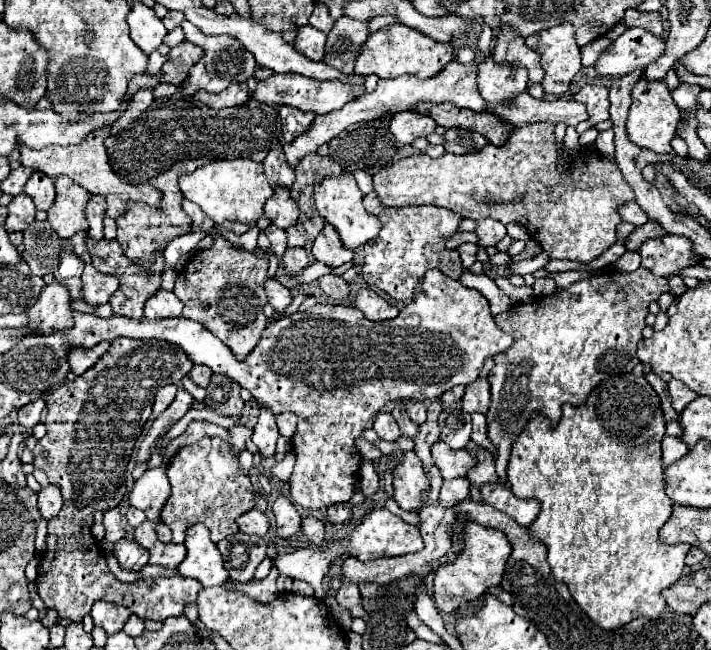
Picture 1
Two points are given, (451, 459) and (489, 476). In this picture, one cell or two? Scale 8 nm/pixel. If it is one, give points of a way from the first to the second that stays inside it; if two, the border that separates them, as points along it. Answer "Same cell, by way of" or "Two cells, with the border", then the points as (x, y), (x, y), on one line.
Two cells, with the border (466, 449), (476, 458), (475, 467), (467, 474), (467, 477)

